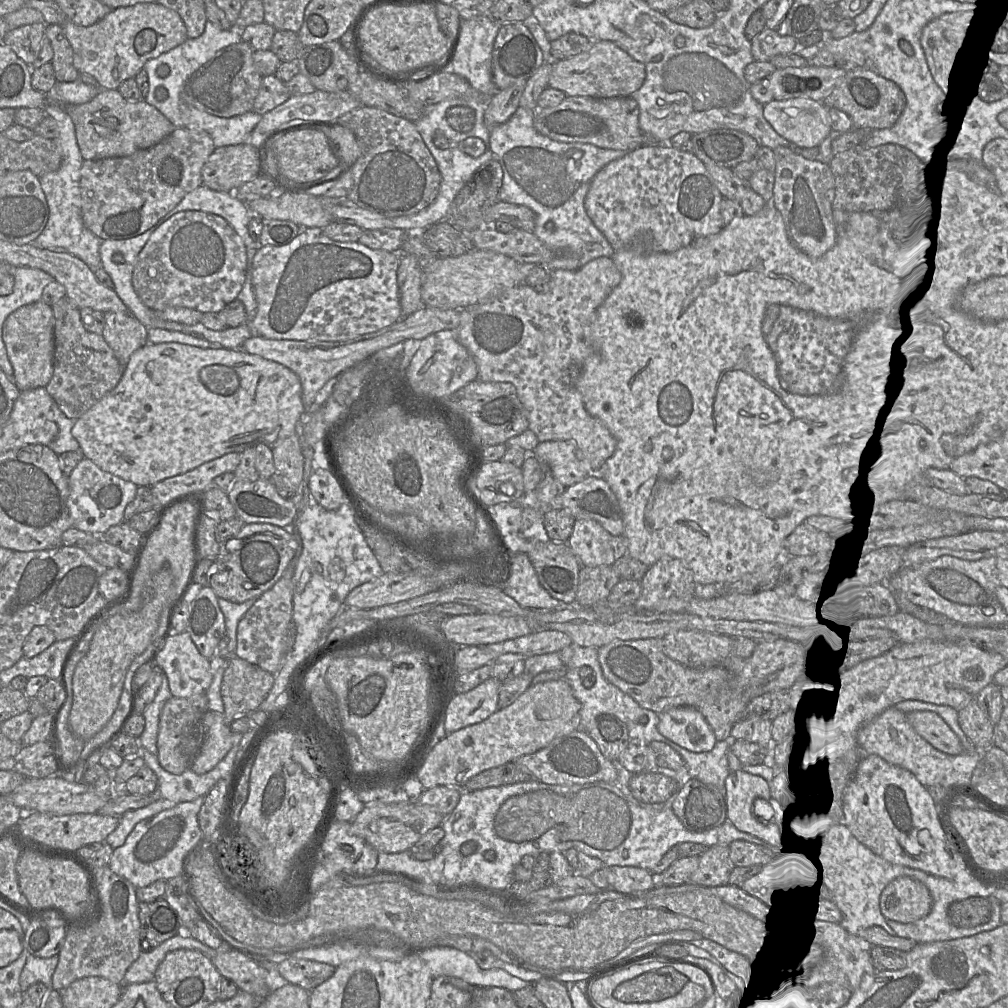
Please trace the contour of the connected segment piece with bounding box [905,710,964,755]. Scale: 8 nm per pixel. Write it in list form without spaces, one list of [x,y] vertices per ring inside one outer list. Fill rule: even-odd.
[[[913,711],[906,715],[915,731],[937,750],[949,755],[959,755],[964,748],[948,724],[935,712]]]

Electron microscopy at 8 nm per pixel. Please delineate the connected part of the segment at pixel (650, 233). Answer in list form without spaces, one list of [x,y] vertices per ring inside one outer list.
[[[646,144],[611,161],[594,176],[584,207],[614,251],[637,248],[670,253],[700,237],[716,234],[724,227],[720,210],[723,198],[706,165],[692,152],[677,150],[669,144]]]

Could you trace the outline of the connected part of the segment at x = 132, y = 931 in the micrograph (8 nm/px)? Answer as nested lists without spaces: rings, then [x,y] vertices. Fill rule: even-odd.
[[[109,866],[96,868],[96,878],[103,903],[102,916],[87,928],[71,929],[66,932],[64,943],[58,954],[59,961],[52,975],[52,988],[57,991],[64,990],[75,980],[93,976],[121,984],[127,969],[142,952],[136,888],[128,880],[112,872]]]

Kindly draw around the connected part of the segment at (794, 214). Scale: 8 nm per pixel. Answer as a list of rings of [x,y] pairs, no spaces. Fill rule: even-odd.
[[[790,147],[773,149],[775,169],[772,201],[781,213],[788,236],[796,248],[813,259],[826,253],[836,241],[832,214],[834,177],[828,164],[809,160],[794,153]]]

